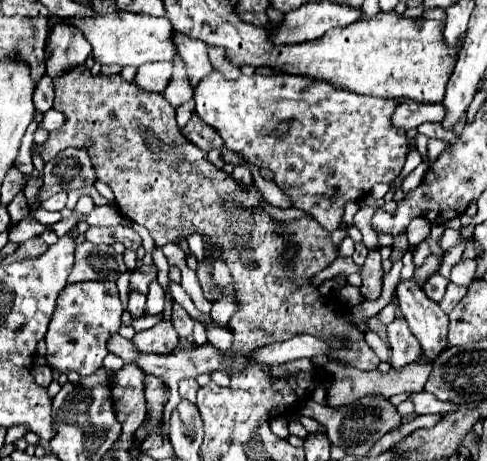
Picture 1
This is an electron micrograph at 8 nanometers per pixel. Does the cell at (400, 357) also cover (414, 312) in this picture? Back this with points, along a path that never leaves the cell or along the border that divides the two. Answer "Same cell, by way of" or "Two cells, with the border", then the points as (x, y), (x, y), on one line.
Two cells, with the border (403, 320), (407, 321), (410, 331), (418, 340), (418, 343), (421, 347), (421, 356)

